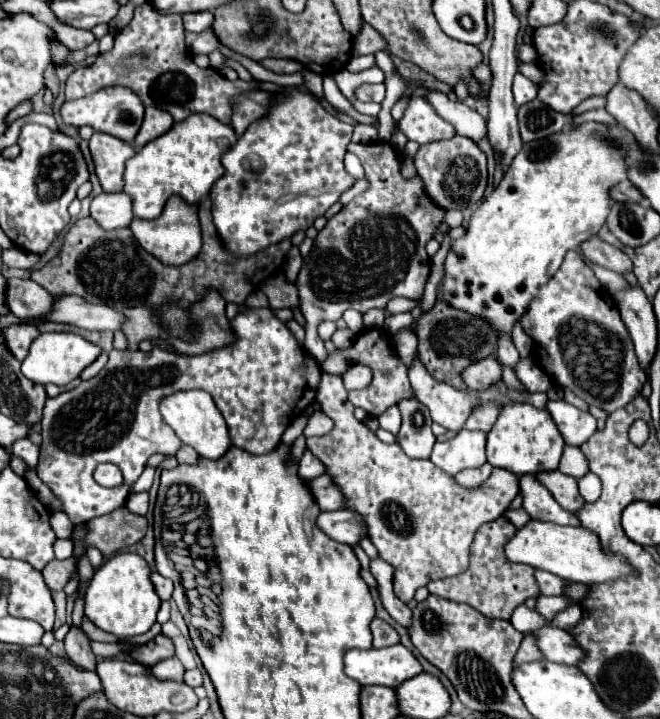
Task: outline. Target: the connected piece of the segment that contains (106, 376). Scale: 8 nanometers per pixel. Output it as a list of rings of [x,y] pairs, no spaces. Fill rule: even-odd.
[[[250,308],[238,314],[232,320],[232,328],[238,340],[230,346],[220,350],[212,350],[202,356],[174,356],[160,348],[152,348],[150,354],[140,350],[126,352],[126,350],[112,350],[108,356],[108,364],[100,370],[98,376],[92,380],[80,382],[74,390],[62,392],[56,398],[46,400],[44,418],[42,418],[42,446],[40,446],[40,460],[36,472],[40,480],[62,500],[64,512],[72,520],[72,524],[90,522],[96,516],[108,514],[120,506],[124,506],[128,498],[130,486],[138,480],[144,472],[148,458],[152,454],[176,454],[182,442],[176,438],[174,430],[162,420],[160,416],[160,400],[176,392],[176,384],[180,382],[180,390],[206,390],[218,410],[222,412],[230,438],[234,446],[248,450],[250,454],[268,454],[272,452],[288,428],[288,424],[298,418],[316,398],[316,390],[320,384],[320,366],[316,360],[296,342],[290,328],[276,318],[270,308]],[[102,462],[116,464],[124,474],[124,484],[118,488],[102,488],[94,482],[92,474],[94,468]]]

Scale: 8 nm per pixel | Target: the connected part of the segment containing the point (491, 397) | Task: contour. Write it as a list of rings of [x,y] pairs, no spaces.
[[[418,358],[414,360],[414,364],[412,364],[410,370],[408,370],[408,378],[410,378],[410,384],[412,384],[412,388],[414,388],[414,398],[420,400],[420,402],[430,410],[430,418],[432,418],[434,422],[442,424],[444,428],[454,430],[454,432],[462,430],[468,414],[472,414],[472,410],[476,410],[478,406],[482,406],[482,404],[486,404],[486,402],[494,402],[500,410],[502,410],[502,406],[508,404],[508,402],[528,402],[528,404],[532,404],[532,406],[536,406],[536,408],[544,408],[546,402],[548,402],[546,394],[540,394],[540,392],[538,392],[538,394],[530,394],[530,392],[526,392],[526,390],[512,390],[512,388],[506,386],[504,380],[494,382],[494,386],[488,388],[488,390],[458,390],[458,388],[454,388],[454,386],[450,386],[450,384],[446,384],[446,382],[436,382],[436,380],[426,372],[426,368],[420,366],[420,360],[418,360]]]

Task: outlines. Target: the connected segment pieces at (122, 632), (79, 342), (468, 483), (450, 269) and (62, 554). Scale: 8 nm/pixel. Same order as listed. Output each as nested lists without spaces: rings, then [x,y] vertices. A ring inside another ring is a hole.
[[[132,552],[116,554],[104,566],[100,566],[84,596],[84,614],[104,632],[114,634],[118,640],[144,634],[156,622],[156,612],[160,608],[160,598],[150,582],[150,568],[144,558]]]
[[[52,332],[52,334],[40,334],[30,350],[28,356],[22,362],[22,374],[36,382],[36,384],[56,384],[56,386],[66,386],[74,378],[80,376],[80,372],[90,366],[98,356],[102,354],[102,348],[84,340],[78,334],[72,332]]]
[[[486,462],[482,468],[470,468],[470,470],[462,470],[460,474],[456,474],[456,482],[460,482],[460,486],[466,486],[468,490],[474,490],[476,486],[484,484],[490,472],[492,472],[492,466]]]
[[[586,122],[576,130],[566,130],[542,140],[528,142],[514,156],[494,192],[486,196],[480,208],[472,214],[466,226],[466,234],[458,240],[452,240],[448,256],[444,260],[442,300],[452,304],[452,308],[484,318],[492,326],[492,330],[500,334],[496,356],[506,366],[514,368],[520,358],[512,342],[514,324],[528,310],[530,302],[538,294],[538,288],[556,274],[566,252],[578,248],[582,242],[598,234],[608,218],[608,210],[612,208],[608,190],[624,178],[624,152],[610,144],[606,128],[602,124],[596,126],[594,122]]]
[[[56,540],[54,544],[54,552],[56,552],[56,558],[58,560],[66,560],[72,556],[72,542],[70,540]]]

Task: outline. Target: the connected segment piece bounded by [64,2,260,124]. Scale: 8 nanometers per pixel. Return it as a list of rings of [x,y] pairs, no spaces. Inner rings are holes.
[[[148,2],[134,8],[134,18],[114,36],[114,48],[96,58],[92,66],[78,68],[68,76],[66,100],[84,98],[106,86],[120,84],[132,88],[144,106],[158,106],[172,114],[176,122],[196,112],[206,112],[220,122],[230,124],[232,96],[258,88],[260,82],[230,82],[214,68],[198,68],[188,50],[184,50],[184,28],[180,14],[160,14]]]

